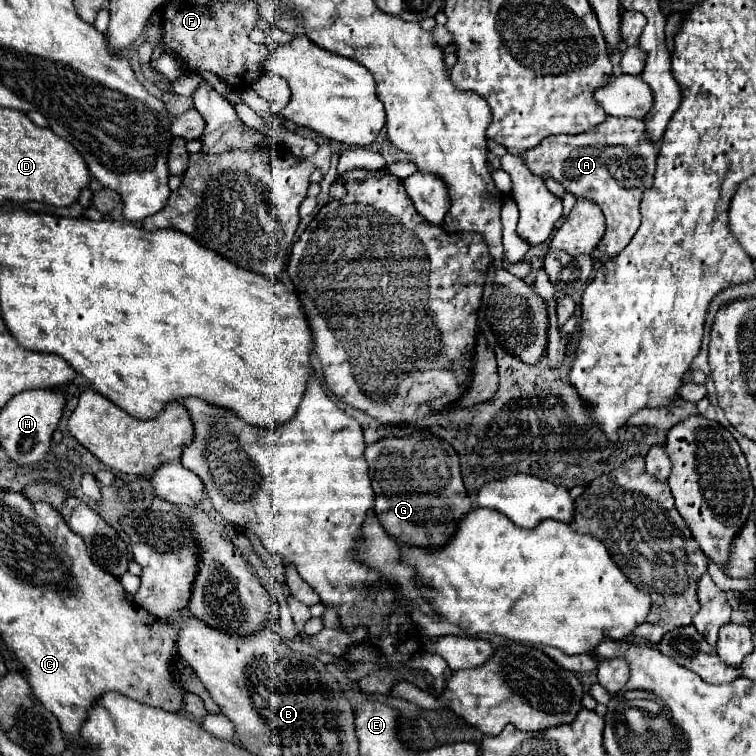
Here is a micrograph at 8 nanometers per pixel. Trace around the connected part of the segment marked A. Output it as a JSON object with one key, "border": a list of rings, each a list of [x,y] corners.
{"border":[[[606,117],[594,131],[546,137],[540,145],[524,151],[520,157],[534,175],[552,175],[576,197],[594,199],[600,205],[606,217],[606,233],[600,239],[598,251],[616,255],[628,245],[640,225],[640,199],[652,185],[656,153],[654,145],[644,137],[644,123],[640,119]]]}

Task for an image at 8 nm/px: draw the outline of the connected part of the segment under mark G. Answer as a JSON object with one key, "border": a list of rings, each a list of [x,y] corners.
{"border":[[[414,429],[414,433],[406,437],[378,439],[366,445],[364,459],[370,465],[376,515],[386,533],[402,543],[422,547],[444,545],[454,533],[458,519],[472,509],[456,449],[430,429]]]}

